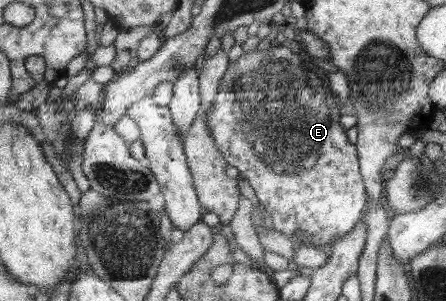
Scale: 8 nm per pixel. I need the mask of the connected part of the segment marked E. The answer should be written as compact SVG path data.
M269 45L267 48L268 50L266 51L254 50L242 54L233 63L228 63L228 67L225 69L223 76L219 79L217 94L213 99L212 105L208 113L205 113L207 129L209 129L211 137L213 137L213 143L215 143L217 151L223 155L225 164L234 167L239 172L238 175L249 183L256 199L258 199L258 203L263 205L263 209L269 213L272 229L279 231L285 237L289 237L294 244L301 244L303 246L305 246L305 243L323 245L323 243L327 243L335 235L349 233L361 217L360 214L365 205L366 191L364 190L363 177L360 175L359 156L357 155L355 144L350 144L348 137L345 137L346 129L343 129L339 125L339 111L337 111L335 99L333 99L331 93L327 95L327 105L325 105L325 87L323 87L323 81L316 74L311 73L305 67L305 63L295 53L291 53L291 49L278 45L275 47Z

